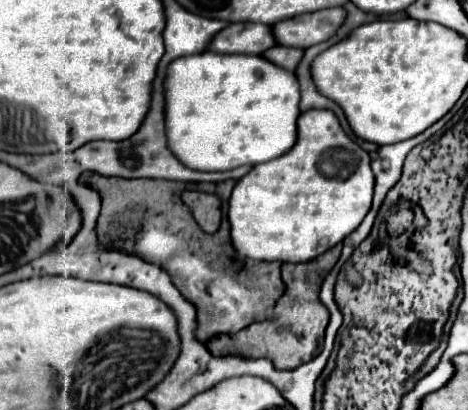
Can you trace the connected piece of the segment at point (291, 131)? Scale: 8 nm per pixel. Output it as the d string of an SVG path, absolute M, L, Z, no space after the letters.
M197 53L197 55L187 55L179 57L173 63L169 63L165 79L163 79L163 89L165 89L165 135L167 135L167 147L185 167L193 167L193 171L229 171L241 165L259 165L265 161L271 161L275 157L281 157L287 153L297 137L297 117L299 117L299 83L295 79L295 73L285 71L267 59L261 59L257 55L219 55L219 53Z

